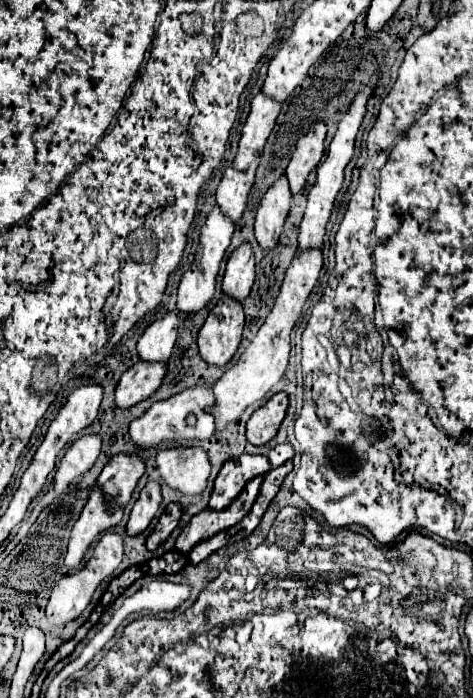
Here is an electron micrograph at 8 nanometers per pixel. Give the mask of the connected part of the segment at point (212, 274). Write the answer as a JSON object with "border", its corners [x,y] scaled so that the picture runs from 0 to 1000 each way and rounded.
{"border":[[[448,299],[440,305],[440,314],[423,331],[423,351],[419,351],[419,360],[414,360],[414,374],[406,380],[402,388],[393,388],[385,394],[385,403],[376,408],[376,446],[385,451],[406,451],[406,448],[419,448],[427,443],[440,443],[444,437],[444,428],[452,426],[452,417],[457,417],[457,394],[461,394],[461,385],[465,385],[465,374],[474,371],[474,362],[490,345],[490,334],[495,334],[495,319],[465,305],[465,299]]]}

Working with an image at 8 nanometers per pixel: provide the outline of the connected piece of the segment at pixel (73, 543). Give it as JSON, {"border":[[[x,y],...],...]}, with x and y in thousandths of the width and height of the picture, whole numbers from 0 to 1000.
{"border":[[[207,698],[195,701],[186,721],[173,729],[169,744],[161,746],[161,752],[152,755],[152,766],[148,766],[148,778],[144,778],[144,792],[140,792],[140,812],[161,815],[173,804],[173,798],[182,795],[190,778],[233,761],[241,752],[249,752],[258,744],[258,729],[245,729],[241,735],[224,732],[220,723],[220,712],[211,706]]]}

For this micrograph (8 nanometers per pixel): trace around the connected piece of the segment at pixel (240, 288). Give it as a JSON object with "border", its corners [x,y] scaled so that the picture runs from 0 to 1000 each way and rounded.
{"border":[[[507,351],[503,357],[490,360],[478,377],[478,391],[469,400],[474,423],[512,434],[529,423],[533,405],[537,405],[537,365],[529,351]]]}

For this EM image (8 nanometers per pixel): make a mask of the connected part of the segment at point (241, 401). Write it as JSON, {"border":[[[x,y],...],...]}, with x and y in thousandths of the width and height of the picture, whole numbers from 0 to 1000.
{"border":[[[672,357],[643,360],[638,365],[622,368],[617,380],[605,388],[600,405],[592,411],[592,420],[584,426],[584,434],[562,457],[562,463],[550,468],[533,491],[520,497],[520,503],[507,509],[495,526],[486,526],[457,549],[452,549],[452,580],[444,580],[436,589],[457,595],[457,620],[474,615],[482,606],[499,603],[520,583],[550,574],[605,534],[609,526],[609,509],[613,509],[613,474],[626,466],[647,428],[655,426],[672,397],[681,388],[681,362]]]}

